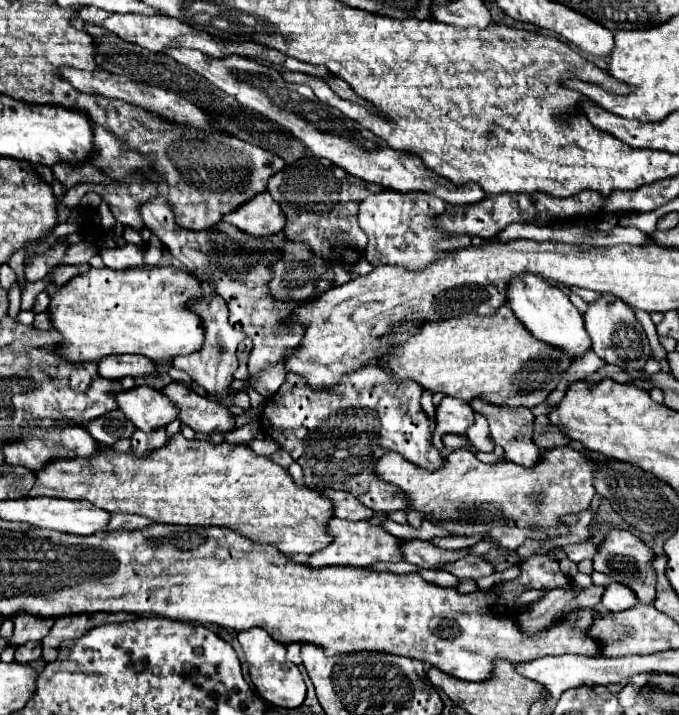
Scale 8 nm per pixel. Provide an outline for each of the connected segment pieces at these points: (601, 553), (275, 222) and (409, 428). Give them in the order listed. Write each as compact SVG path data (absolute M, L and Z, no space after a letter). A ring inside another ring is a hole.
M610 530L594 556L594 570L612 576L620 584L626 584L630 590L634 590L640 604L652 604L656 600L656 572L652 560L652 548L644 544L638 536L626 530Z
M258 194L258 198L252 198L234 214L226 214L224 222L238 226L250 236L272 236L284 230L286 216L270 194Z
M362 366L362 370L354 370L338 382L338 392L334 390L312 390L308 384L298 382L290 392L278 392L274 398L268 398L266 408L260 418L262 432L278 442L280 448L290 452L290 456L304 470L304 484L316 490L344 490L354 494L362 504L376 512L396 512L408 510L408 498L394 486L386 484L374 474L374 464L382 458L384 452L398 452L404 460L414 462L420 468L436 470L442 466L444 456L432 446L432 434L436 424L432 424L426 412L420 406L422 390L412 382L402 382L402 386L394 386L390 382L390 374L378 370L378 366Z

